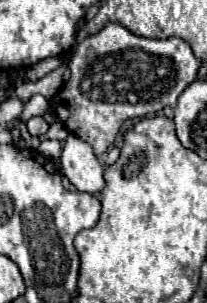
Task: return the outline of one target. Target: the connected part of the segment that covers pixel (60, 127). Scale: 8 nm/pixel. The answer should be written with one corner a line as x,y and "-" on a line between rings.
56,122
56,124
50,126
48,134
44,134
40,140
46,140
46,138
52,138
52,140
64,140
66,136
68,136
68,130
64,128
64,124
62,124
62,122

